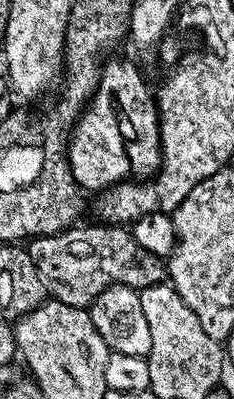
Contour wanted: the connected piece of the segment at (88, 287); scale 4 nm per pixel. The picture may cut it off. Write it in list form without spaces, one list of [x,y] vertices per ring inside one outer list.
[[[114,223],[97,224],[73,225],[51,236],[29,240],[27,253],[55,300],[86,309],[109,286],[122,285],[141,291],[165,280],[163,258],[144,251],[127,228]]]

